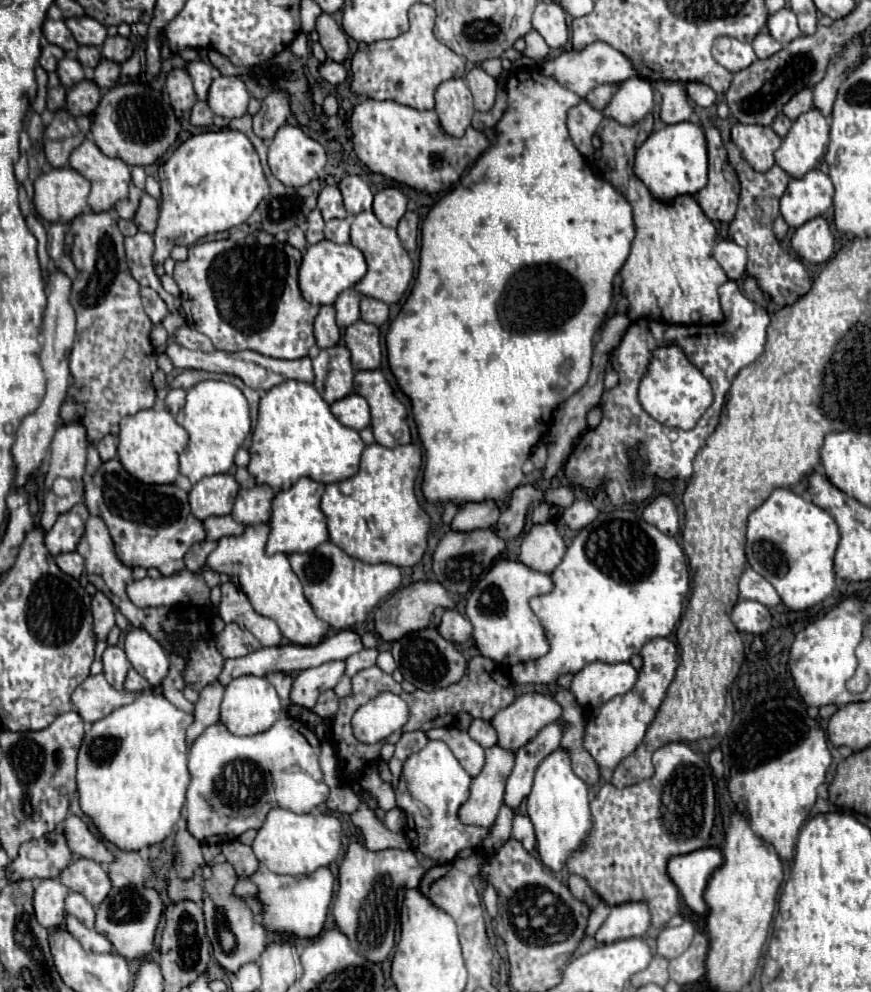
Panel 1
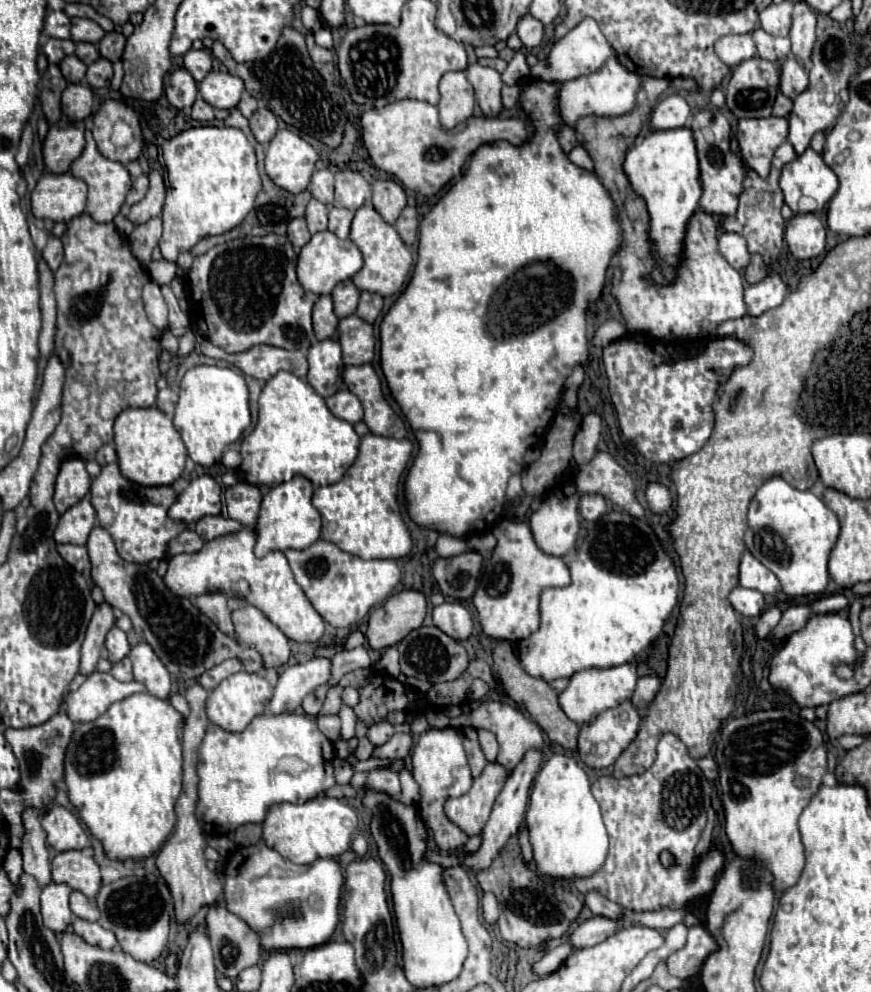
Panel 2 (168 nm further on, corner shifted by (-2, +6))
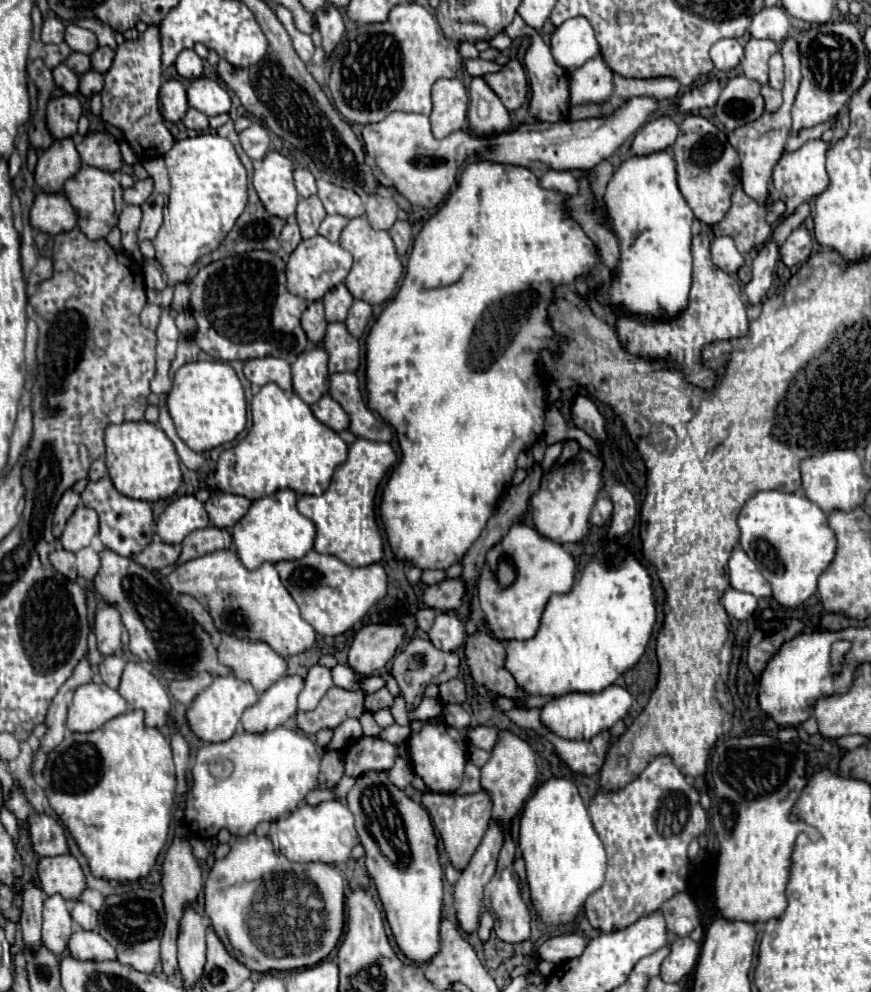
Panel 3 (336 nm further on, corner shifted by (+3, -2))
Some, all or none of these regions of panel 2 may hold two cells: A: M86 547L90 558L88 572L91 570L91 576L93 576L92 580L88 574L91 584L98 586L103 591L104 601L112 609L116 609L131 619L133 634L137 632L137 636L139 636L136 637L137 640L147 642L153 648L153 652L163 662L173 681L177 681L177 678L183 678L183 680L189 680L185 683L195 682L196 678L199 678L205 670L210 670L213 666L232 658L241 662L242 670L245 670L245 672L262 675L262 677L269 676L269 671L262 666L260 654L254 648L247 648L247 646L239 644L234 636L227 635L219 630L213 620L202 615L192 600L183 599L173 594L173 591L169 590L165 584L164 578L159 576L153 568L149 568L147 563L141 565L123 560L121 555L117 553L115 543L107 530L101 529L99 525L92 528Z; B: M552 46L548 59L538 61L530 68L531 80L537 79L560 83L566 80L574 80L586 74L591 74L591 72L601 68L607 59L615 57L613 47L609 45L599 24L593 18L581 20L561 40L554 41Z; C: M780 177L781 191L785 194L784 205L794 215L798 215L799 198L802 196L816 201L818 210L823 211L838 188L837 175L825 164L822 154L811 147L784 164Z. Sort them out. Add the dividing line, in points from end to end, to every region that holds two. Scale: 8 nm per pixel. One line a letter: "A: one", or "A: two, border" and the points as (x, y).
A: one
B: one
C: one

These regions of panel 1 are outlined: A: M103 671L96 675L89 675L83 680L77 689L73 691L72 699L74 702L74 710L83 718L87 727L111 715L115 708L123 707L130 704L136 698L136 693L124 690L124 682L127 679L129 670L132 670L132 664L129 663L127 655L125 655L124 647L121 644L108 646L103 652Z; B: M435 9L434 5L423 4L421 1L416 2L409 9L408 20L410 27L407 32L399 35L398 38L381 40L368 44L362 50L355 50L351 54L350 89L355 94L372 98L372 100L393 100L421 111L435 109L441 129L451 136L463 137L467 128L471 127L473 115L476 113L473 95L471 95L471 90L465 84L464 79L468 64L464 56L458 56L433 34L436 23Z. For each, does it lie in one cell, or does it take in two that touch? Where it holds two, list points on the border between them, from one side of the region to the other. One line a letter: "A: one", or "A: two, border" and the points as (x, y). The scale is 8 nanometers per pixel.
A: two, border (102, 672), (104, 678), (115, 690), (123, 690)
B: two, border (463, 79), (451, 78), (445, 80), (433, 93), (434, 108)

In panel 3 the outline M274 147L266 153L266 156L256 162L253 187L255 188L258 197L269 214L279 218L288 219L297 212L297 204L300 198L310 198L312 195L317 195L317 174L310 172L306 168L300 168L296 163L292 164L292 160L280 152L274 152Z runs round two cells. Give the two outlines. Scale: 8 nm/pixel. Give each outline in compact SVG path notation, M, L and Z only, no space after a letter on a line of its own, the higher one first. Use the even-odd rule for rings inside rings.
M274 149L256 162L253 187L269 214L288 219L296 214L300 199L293 177L297 164Z
M300 165L295 167L293 177L300 198L307 199L312 195L317 195L317 174L314 170L313 173L310 170L306 170L306 168L300 168Z

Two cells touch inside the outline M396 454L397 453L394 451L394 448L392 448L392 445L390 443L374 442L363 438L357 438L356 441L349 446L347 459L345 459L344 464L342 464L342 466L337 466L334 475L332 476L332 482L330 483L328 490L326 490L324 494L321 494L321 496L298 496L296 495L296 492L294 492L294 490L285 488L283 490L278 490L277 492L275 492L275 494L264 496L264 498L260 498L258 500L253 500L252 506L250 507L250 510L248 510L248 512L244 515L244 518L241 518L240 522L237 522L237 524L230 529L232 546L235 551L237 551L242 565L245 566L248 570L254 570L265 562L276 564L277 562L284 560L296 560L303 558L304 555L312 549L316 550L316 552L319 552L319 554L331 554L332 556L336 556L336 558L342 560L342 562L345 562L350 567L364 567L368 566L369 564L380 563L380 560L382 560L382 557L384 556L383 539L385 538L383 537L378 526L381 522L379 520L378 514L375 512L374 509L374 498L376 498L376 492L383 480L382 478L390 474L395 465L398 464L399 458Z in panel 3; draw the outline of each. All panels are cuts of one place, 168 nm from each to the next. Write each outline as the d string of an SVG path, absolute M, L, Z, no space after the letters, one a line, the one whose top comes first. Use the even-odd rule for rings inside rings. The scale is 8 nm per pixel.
M357 438L349 446L347 459L345 459L344 464L337 466L332 476L332 482L324 494L321 494L321 496L302 495L297 497L298 512L312 520L316 528L313 546L316 552L336 556L336 558L342 560L342 562L345 562L350 567L364 567L369 564L380 563L384 556L383 539L385 538L378 526L381 522L374 509L374 498L376 498L376 492L383 480L382 478L390 474L395 465L398 464L399 458L396 454L390 443Z
M285 488L253 500L244 518L230 529L232 546L248 570L254 570L265 562L276 564L284 560L300 559L313 549L316 528L312 520L298 512L297 497L294 490Z

